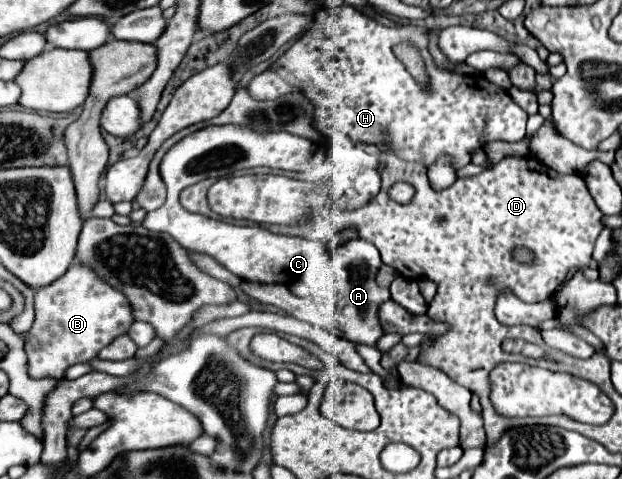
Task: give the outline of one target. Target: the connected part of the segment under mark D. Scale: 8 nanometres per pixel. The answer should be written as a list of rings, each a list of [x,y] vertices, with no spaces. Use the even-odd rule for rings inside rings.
[[[359,153],[357,163],[375,167],[381,173],[381,191],[359,209],[335,211],[333,235],[353,229],[357,239],[365,239],[379,249],[385,265],[391,265],[409,279],[427,277],[437,283],[437,297],[429,305],[427,315],[447,321],[451,331],[443,337],[427,335],[427,345],[421,345],[419,357],[449,371],[453,381],[479,395],[489,443],[501,437],[507,427],[539,424],[535,418],[508,419],[497,411],[485,411],[485,377],[499,363],[547,367],[547,361],[509,355],[501,349],[501,343],[509,337],[531,341],[531,327],[501,325],[493,315],[493,307],[501,291],[513,291],[525,303],[545,301],[571,269],[583,269],[591,263],[591,249],[595,237],[599,237],[597,229],[603,229],[603,213],[591,201],[583,177],[561,175],[551,169],[543,171],[527,157],[505,157],[491,171],[457,179],[445,191],[433,191],[427,169],[387,155],[383,155],[383,161],[385,167],[379,169],[377,157]],[[397,181],[409,183],[415,189],[409,203],[397,203],[389,197],[389,189]],[[517,247],[531,249],[533,263],[515,261],[513,249]]]

